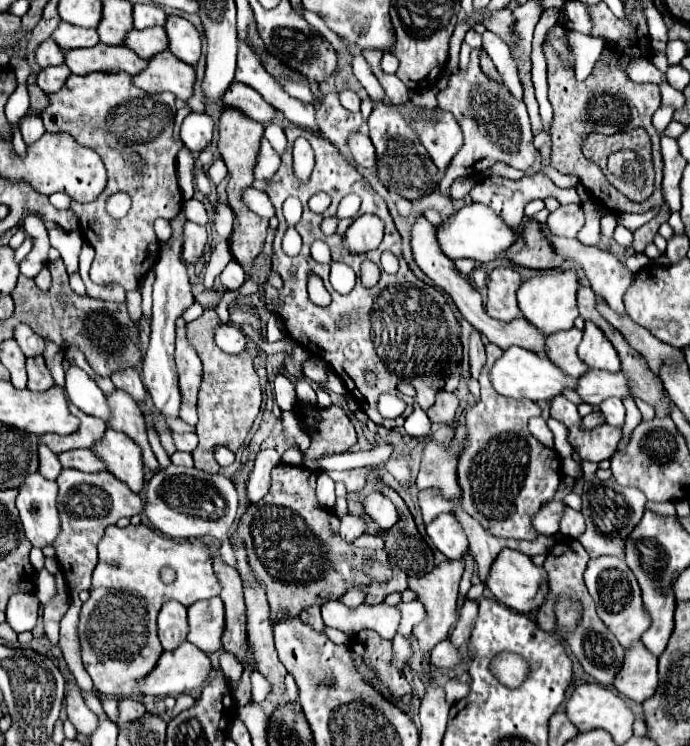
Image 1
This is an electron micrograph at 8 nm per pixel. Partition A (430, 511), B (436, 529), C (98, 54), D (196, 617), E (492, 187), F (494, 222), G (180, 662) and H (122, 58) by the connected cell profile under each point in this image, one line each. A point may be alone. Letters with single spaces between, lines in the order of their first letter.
A
B
C H
D
E
F
G

